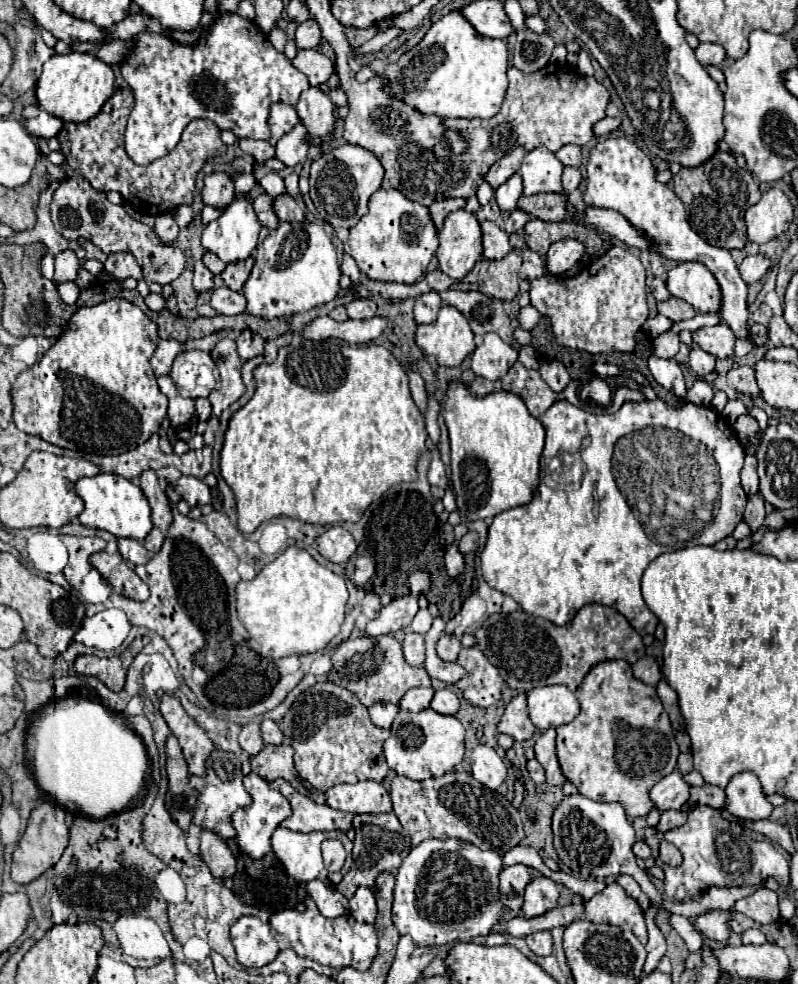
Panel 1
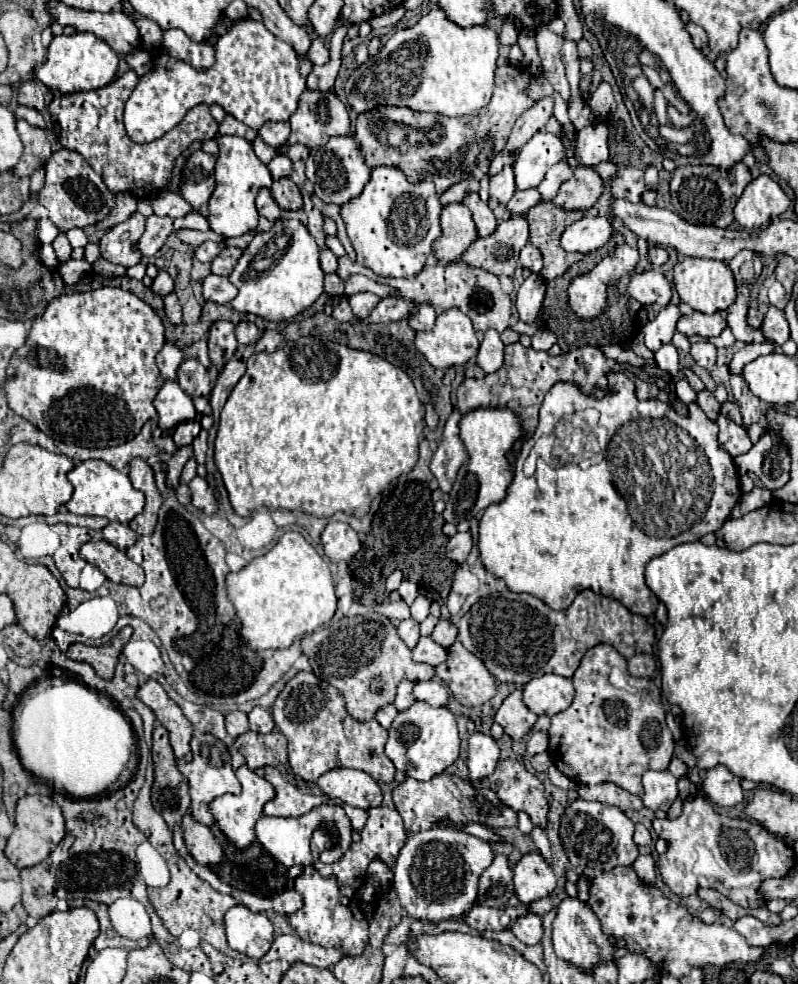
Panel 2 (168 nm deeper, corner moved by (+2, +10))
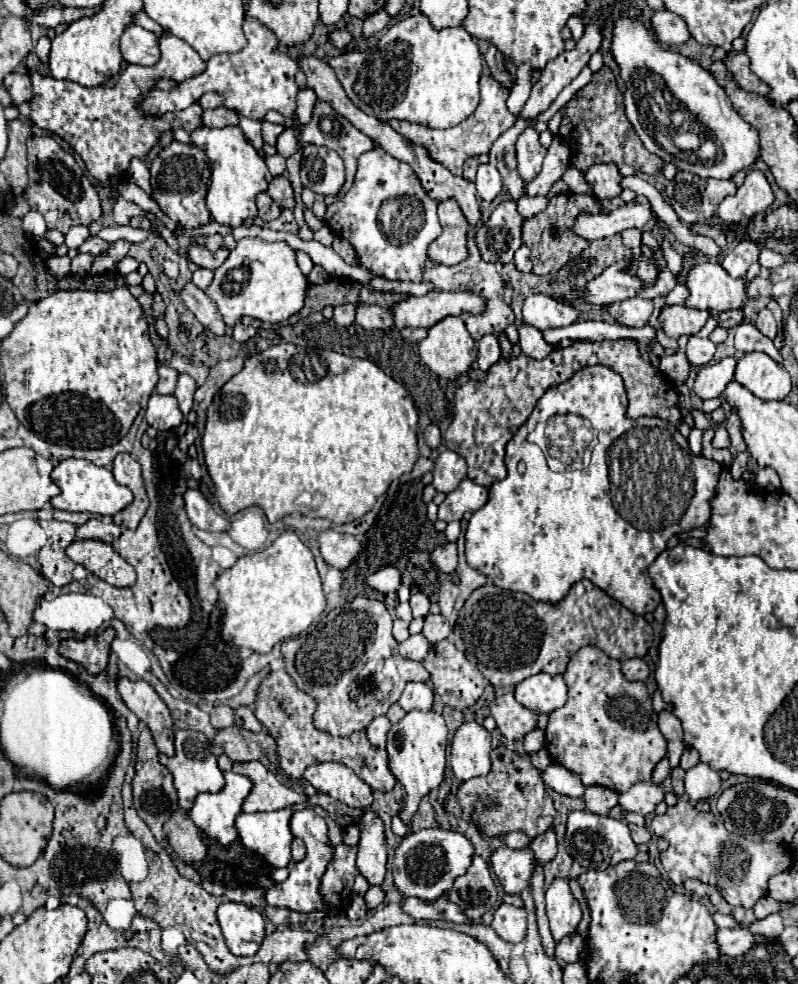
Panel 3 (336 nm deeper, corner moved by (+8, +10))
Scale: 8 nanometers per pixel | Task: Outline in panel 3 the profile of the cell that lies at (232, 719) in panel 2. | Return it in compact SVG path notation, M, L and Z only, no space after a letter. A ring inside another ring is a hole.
M216 705L210 711L210 723L214 729L224 729L234 723L234 711L228 705Z

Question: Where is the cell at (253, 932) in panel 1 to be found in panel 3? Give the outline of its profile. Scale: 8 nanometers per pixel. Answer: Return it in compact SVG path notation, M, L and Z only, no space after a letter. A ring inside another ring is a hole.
M224 901L218 907L218 923L232 955L254 955L264 939L264 917L244 903Z

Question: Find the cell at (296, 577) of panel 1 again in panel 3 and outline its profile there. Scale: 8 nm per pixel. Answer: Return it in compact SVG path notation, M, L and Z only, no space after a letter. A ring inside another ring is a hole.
M292 529L284 531L268 549L262 549L254 555L244 555L234 563L234 567L222 571L216 577L216 589L218 599L224 607L220 631L222 639L234 643L236 647L248 647L254 653L268 653L276 643L300 635L326 607L326 597L322 593L322 581L316 571L314 555Z

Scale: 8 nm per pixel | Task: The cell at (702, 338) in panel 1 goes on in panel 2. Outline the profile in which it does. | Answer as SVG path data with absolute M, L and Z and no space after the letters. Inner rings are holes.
M694 311L692 315L682 315L678 321L678 331L684 333L686 337L700 335L704 339L710 339L710 337L718 337L726 327L728 323L722 317L722 313L706 315L706 313Z

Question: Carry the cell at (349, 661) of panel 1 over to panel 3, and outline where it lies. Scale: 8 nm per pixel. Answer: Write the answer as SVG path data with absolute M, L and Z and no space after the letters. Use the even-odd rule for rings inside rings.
M364 595L354 597L344 607L332 609L316 627L294 639L282 643L282 657L286 663L286 673L294 679L296 687L316 699L314 727L328 731L330 735L348 737L362 731L378 715L386 715L392 703L400 699L400 693L408 681L428 681L430 673L418 661L410 661L398 655L396 639L392 637L392 617L386 605L378 599L368 599Z

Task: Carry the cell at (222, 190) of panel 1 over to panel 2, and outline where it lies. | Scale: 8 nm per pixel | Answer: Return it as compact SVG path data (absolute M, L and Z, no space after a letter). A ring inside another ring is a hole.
M194 151L182 173L182 197L204 217L208 215L208 199L214 191L216 157Z

